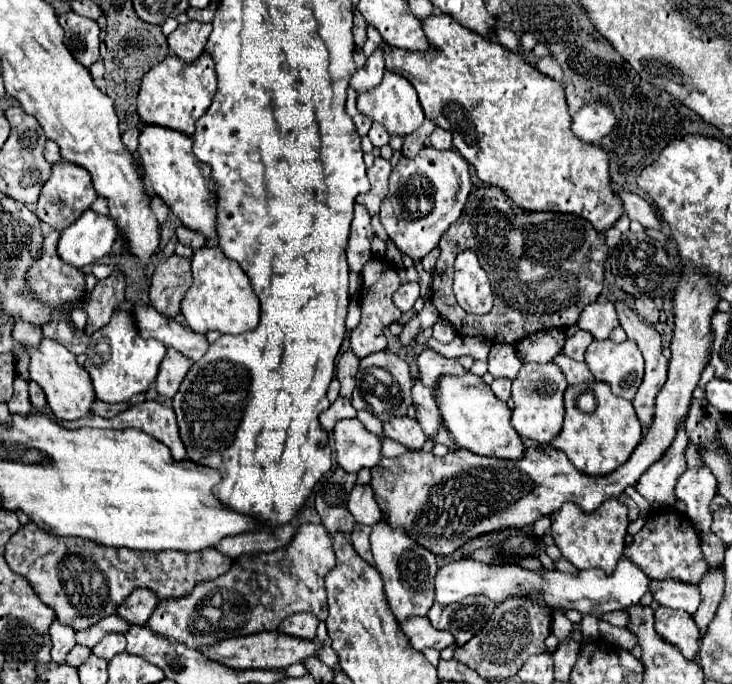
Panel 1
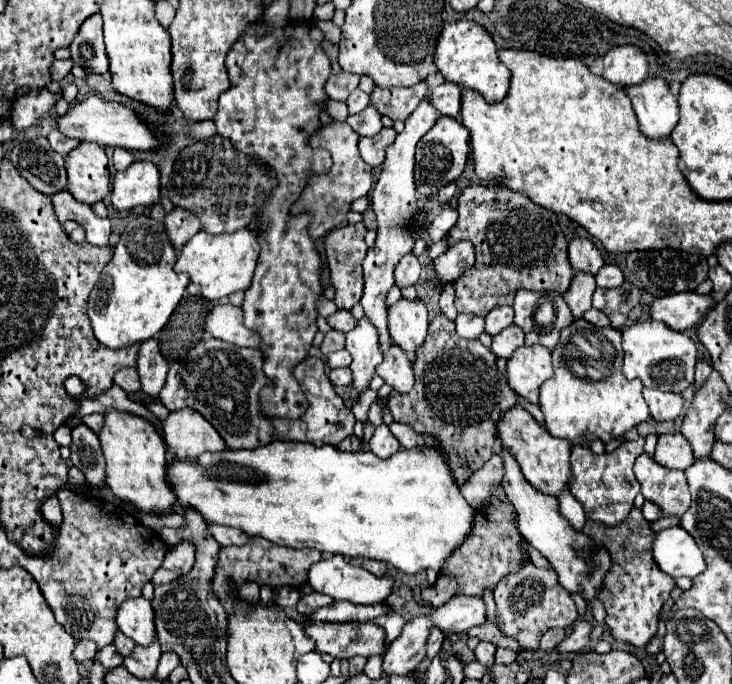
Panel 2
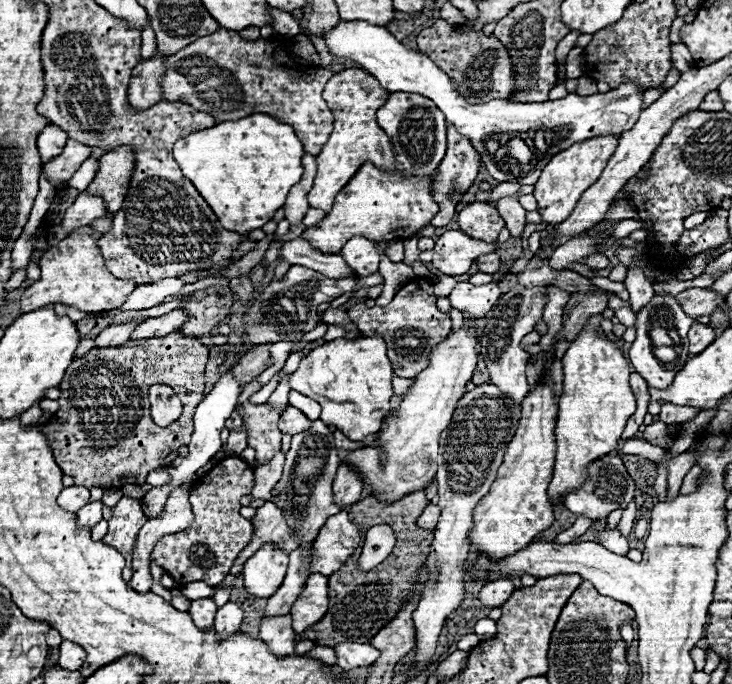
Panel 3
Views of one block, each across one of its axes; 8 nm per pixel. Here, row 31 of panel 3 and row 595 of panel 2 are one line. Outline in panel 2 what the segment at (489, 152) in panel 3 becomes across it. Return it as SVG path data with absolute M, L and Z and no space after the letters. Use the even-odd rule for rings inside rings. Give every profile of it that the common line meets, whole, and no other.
M328 556L312 564L308 570L308 584L318 592L330 594L334 600L348 600L354 604L380 604L392 592L392 578L378 578L360 566L352 566L344 556Z

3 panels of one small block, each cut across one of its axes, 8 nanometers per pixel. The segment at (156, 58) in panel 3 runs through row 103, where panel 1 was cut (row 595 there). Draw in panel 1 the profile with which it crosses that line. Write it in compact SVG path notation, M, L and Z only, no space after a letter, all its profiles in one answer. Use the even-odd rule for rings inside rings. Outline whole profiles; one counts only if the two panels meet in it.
M134 588L128 600L118 608L118 616L128 620L130 624L146 624L148 616L154 612L158 604L158 596L150 588Z

